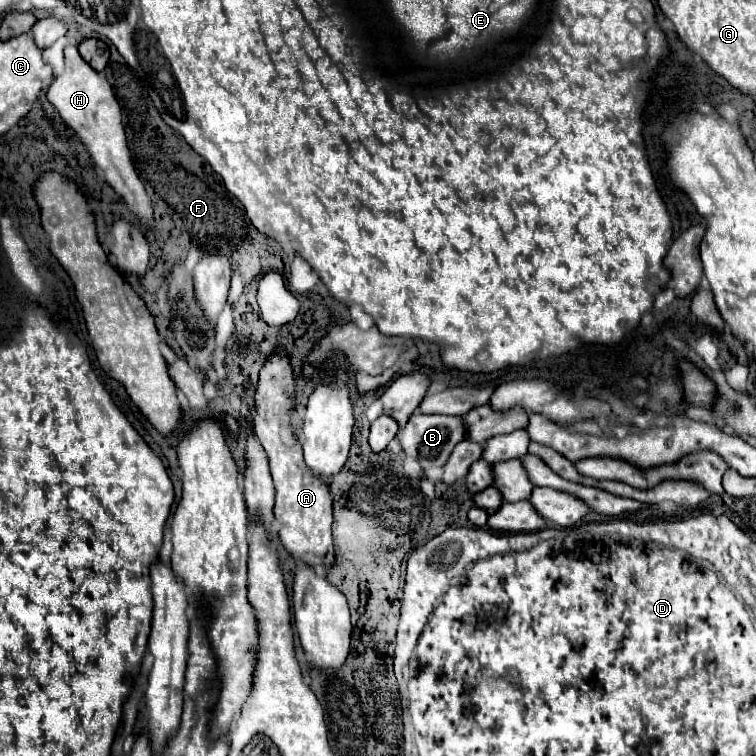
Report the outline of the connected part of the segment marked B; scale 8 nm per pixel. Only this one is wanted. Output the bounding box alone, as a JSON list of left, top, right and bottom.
[398,414,464,470]

